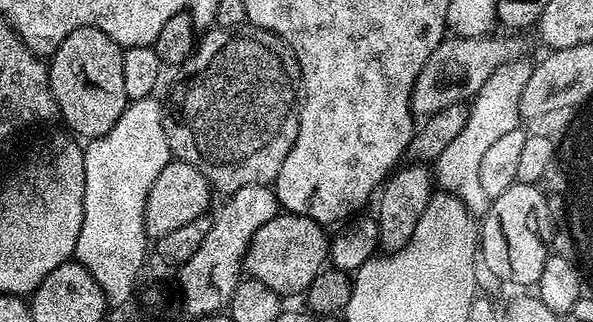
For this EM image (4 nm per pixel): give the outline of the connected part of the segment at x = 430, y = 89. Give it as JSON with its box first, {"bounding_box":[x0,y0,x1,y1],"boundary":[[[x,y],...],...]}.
{"bounding_box":[412,36,509,118],"boundary":[[[456,36],[445,38],[426,58],[426,66],[418,74],[412,91],[412,114],[427,118],[439,114],[448,106],[464,104],[476,96],[480,88],[509,59],[508,48],[500,40],[488,36]]]}

